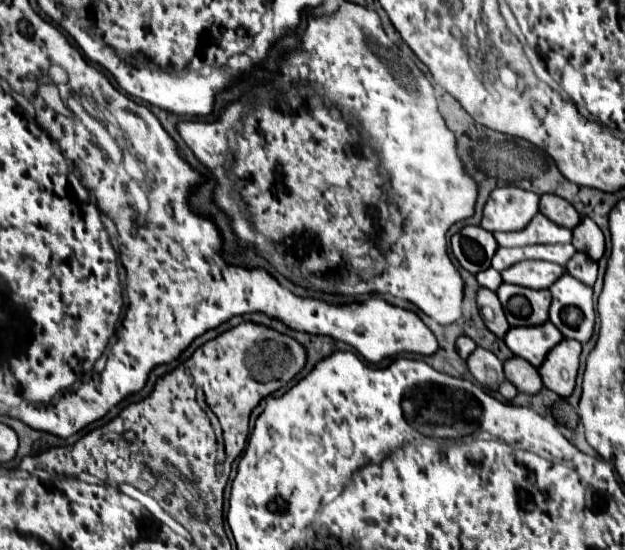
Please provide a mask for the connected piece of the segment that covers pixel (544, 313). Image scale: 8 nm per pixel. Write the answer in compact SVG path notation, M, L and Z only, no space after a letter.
M513 287L511 291L525 295L533 307L533 313L527 319L527 325L541 325L549 319L549 305L551 305L551 293L547 289L543 291L535 291L535 289L527 289L527 287Z

